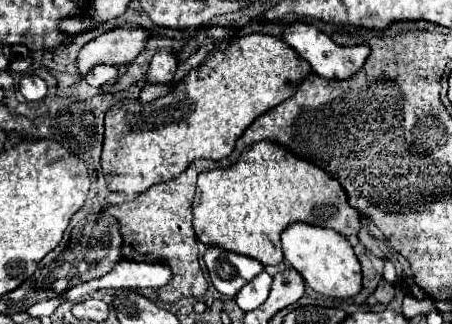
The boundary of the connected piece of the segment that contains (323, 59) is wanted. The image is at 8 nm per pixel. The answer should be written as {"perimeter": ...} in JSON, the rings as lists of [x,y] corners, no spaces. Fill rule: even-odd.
{"perimeter":[[[291,22],[285,24],[281,30],[281,38],[285,40],[285,44],[289,44],[301,58],[305,58],[313,72],[317,72],[323,78],[337,78],[337,80],[345,80],[349,76],[353,76],[365,62],[365,58],[369,56],[369,48],[367,46],[351,46],[351,48],[341,48],[337,46],[325,32],[321,32],[315,24],[307,24],[307,22]]]}

